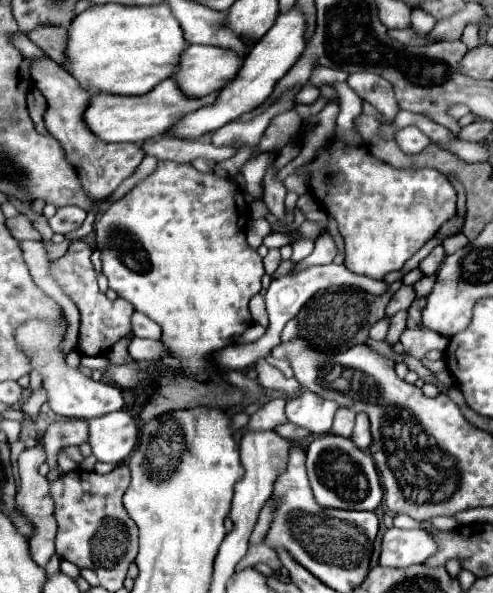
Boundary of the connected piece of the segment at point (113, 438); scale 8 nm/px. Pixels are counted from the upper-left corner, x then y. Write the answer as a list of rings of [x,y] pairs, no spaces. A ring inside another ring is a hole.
[[[110,412],[88,420],[88,444],[98,462],[124,462],[138,444],[138,424],[124,412]]]

